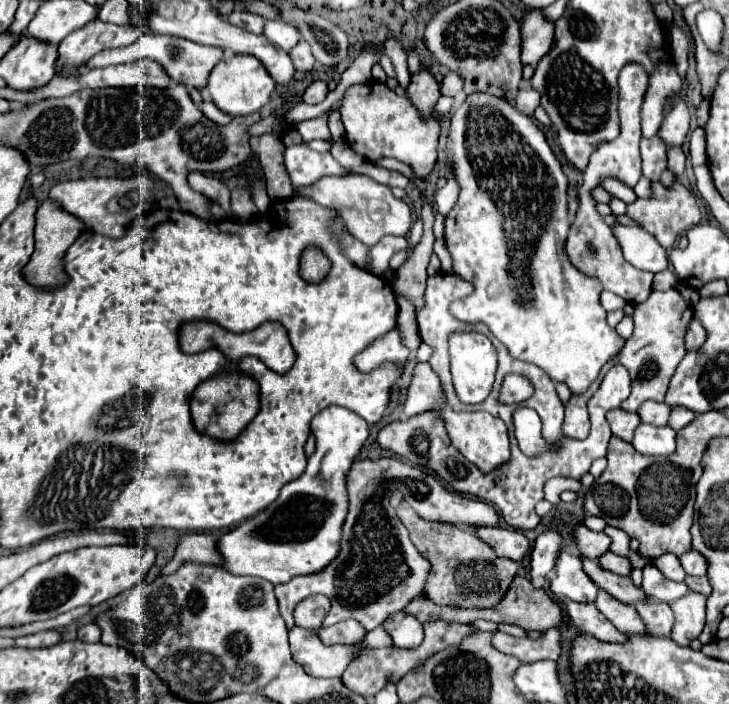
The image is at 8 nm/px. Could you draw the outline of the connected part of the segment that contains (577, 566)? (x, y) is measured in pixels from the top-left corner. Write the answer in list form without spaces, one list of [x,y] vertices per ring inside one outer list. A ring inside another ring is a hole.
[[[561,550],[555,564],[555,576],[551,576],[551,594],[555,600],[569,598],[575,602],[593,602],[597,596],[595,582],[583,572],[581,556]]]

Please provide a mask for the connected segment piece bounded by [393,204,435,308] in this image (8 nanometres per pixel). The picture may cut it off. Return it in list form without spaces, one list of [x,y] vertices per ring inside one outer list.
[[[423,206],[421,212],[423,218],[423,236],[421,242],[415,244],[415,252],[411,252],[411,260],[407,260],[407,264],[403,264],[403,268],[399,268],[397,272],[397,282],[395,282],[395,292],[397,294],[405,294],[407,298],[413,300],[413,304],[417,308],[423,306],[423,292],[425,292],[425,284],[427,284],[427,264],[429,258],[433,254],[433,210],[431,206]]]

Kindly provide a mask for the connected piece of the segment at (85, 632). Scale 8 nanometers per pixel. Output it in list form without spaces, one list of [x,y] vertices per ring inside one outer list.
[[[89,622],[87,626],[81,626],[81,628],[77,630],[77,638],[79,638],[81,642],[99,642],[101,632],[99,632],[99,628],[97,628],[93,622]]]

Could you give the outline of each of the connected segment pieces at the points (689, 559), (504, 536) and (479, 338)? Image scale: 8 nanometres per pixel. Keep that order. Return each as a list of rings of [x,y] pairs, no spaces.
[[[695,550],[685,552],[683,556],[679,556],[679,560],[683,564],[685,574],[689,574],[689,576],[705,576],[707,562],[705,562],[705,558],[699,552],[695,552]]]
[[[465,526],[465,530],[475,532],[475,536],[479,536],[485,544],[489,544],[501,558],[509,558],[509,560],[521,560],[529,548],[529,540],[523,536],[521,530],[513,530],[513,528],[487,528],[487,526],[479,526],[479,528],[471,528]]]
[[[453,332],[449,336],[449,358],[451,358],[452,382],[457,398],[463,404],[483,402],[491,394],[495,382],[495,362],[497,362],[497,354],[489,338],[477,332]]]

